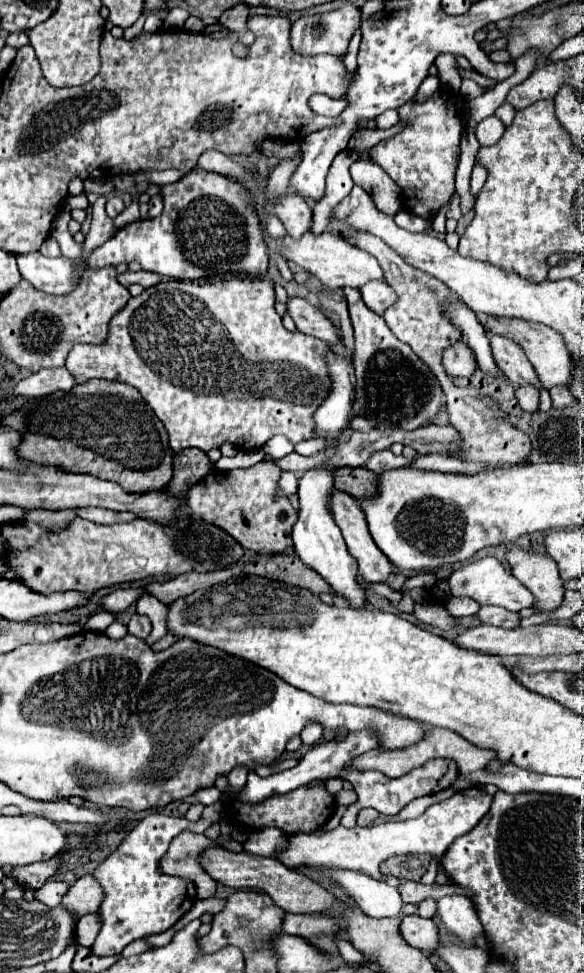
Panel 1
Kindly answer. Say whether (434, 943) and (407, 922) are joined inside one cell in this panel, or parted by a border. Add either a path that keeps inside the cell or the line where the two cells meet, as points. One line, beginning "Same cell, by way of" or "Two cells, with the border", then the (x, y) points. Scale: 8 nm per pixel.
Same cell, by way of (427, 932)

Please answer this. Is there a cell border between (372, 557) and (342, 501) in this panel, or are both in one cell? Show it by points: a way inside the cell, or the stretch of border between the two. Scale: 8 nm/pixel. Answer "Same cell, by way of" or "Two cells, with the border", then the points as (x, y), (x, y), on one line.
Same cell, by way of (353, 506)

